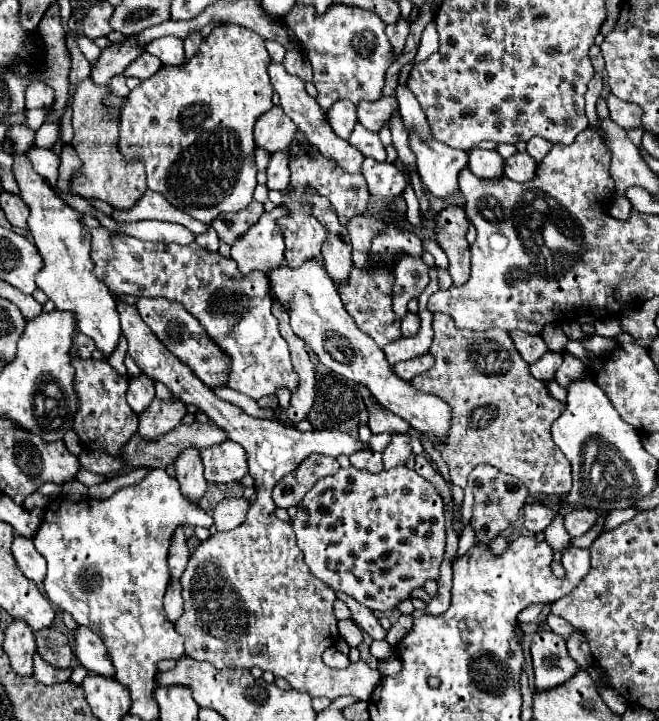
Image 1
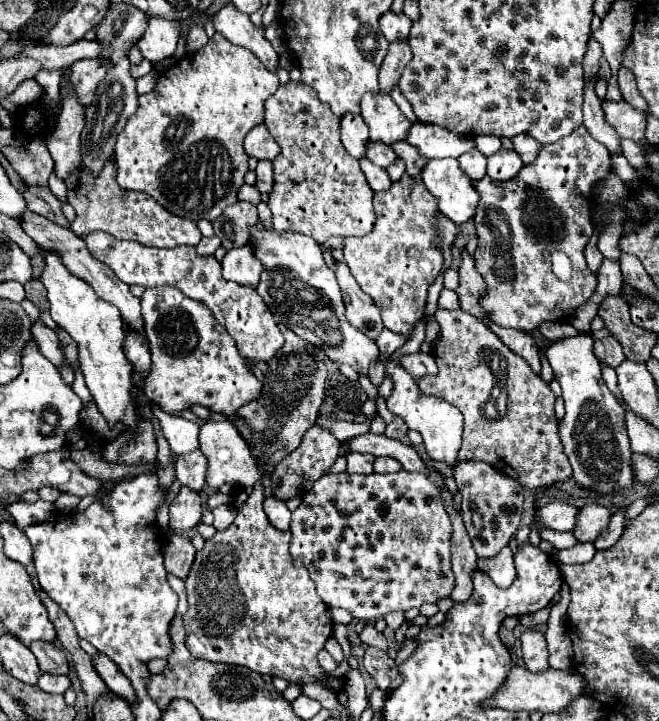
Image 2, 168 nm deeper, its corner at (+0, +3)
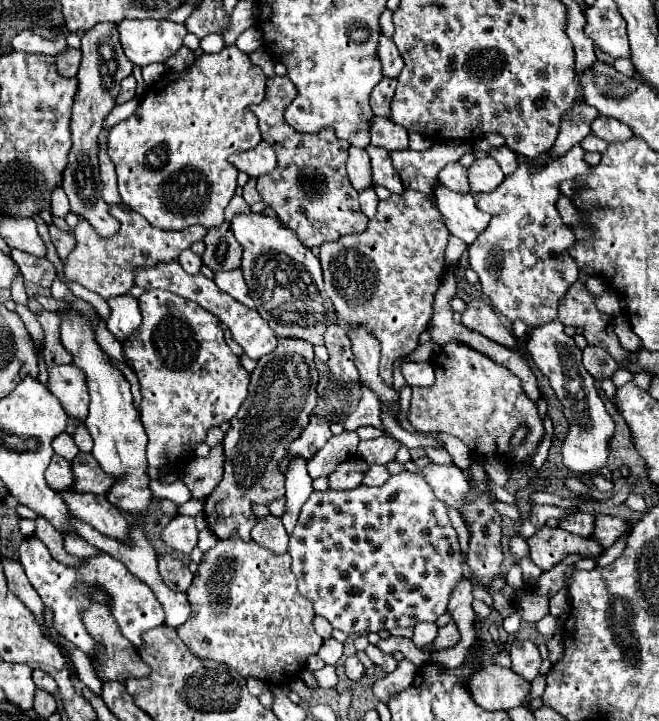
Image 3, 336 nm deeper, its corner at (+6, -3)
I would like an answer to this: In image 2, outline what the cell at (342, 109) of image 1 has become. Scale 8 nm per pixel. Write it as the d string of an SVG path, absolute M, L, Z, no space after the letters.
M345 114L341 118L341 142L353 158L365 156L365 144L369 140L369 130L359 114Z

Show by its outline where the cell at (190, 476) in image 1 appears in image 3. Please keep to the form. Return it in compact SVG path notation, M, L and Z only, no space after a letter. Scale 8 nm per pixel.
M175 516L165 530L161 532L161 538L165 542L167 548L189 556L193 552L193 548L197 546L197 528L195 528L195 520L191 516Z

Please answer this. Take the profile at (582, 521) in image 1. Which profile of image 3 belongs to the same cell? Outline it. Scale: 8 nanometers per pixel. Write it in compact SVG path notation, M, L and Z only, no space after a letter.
M597 516L593 538L599 540L603 548L613 546L625 532L631 530L631 524L619 516Z

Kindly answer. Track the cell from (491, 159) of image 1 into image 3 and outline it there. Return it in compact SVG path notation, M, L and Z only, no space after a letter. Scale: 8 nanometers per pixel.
M459 162L447 164L447 168L443 168L439 172L439 184L443 184L449 190L455 190L455 192L469 192L467 168L463 168Z

